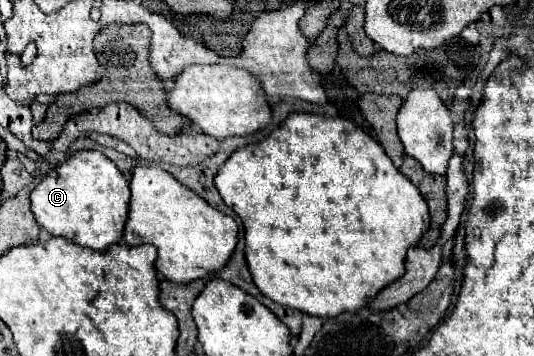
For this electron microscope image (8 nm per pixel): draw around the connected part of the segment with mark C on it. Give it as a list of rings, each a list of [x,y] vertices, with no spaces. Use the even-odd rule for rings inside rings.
[[[80,150],[46,174],[42,182],[32,190],[30,200],[36,222],[52,236],[64,236],[66,240],[92,250],[106,250],[110,244],[120,242],[120,232],[124,230],[124,216],[128,214],[128,180],[102,152]]]

